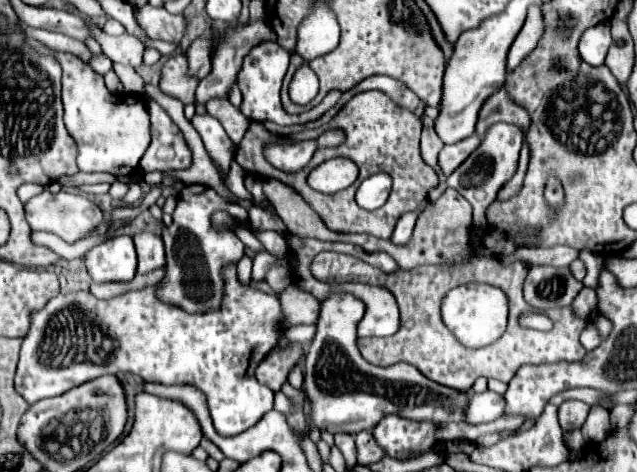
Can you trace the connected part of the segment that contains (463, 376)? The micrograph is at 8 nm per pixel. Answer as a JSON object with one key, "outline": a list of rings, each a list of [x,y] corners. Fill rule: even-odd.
{"outline":[[[320,252],[310,264],[310,272],[320,282],[359,281],[359,276],[361,276],[365,283],[388,288],[394,294],[398,308],[400,308],[400,330],[388,338],[358,338],[356,340],[358,350],[362,352],[362,356],[370,364],[378,364],[378,366],[390,366],[396,362],[410,362],[426,378],[432,378],[434,382],[446,384],[450,388],[468,390],[468,388],[472,388],[472,384],[478,376],[510,382],[522,364],[575,362],[583,360],[587,353],[578,340],[580,332],[586,326],[586,320],[578,318],[570,308],[548,312],[548,318],[554,322],[554,328],[550,332],[540,332],[540,330],[520,326],[518,318],[524,312],[532,312],[532,306],[522,296],[524,278],[484,276],[484,260],[470,260],[462,266],[458,266],[458,264],[420,266],[414,270],[400,270],[400,272],[386,274],[380,270],[372,270],[372,266],[368,268],[368,264],[360,262],[354,256],[344,256],[344,254],[336,254],[336,252]],[[386,278],[388,278],[388,282],[386,282]],[[468,282],[488,282],[488,284],[500,288],[506,294],[508,308],[510,308],[508,328],[502,334],[502,338],[498,342],[494,342],[486,348],[478,348],[478,350],[470,350],[470,348],[462,346],[460,342],[456,342],[454,336],[450,334],[450,330],[446,330],[446,326],[442,326],[442,320],[438,316],[440,302],[442,302],[446,290],[452,290],[454,286],[468,284]]]}

